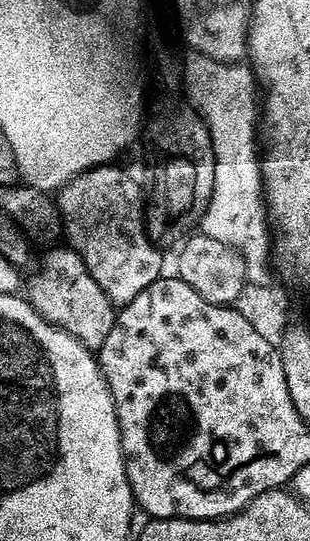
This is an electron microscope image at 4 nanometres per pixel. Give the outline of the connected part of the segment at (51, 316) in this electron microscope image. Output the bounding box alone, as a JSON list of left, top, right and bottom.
[25,246,117,350]

